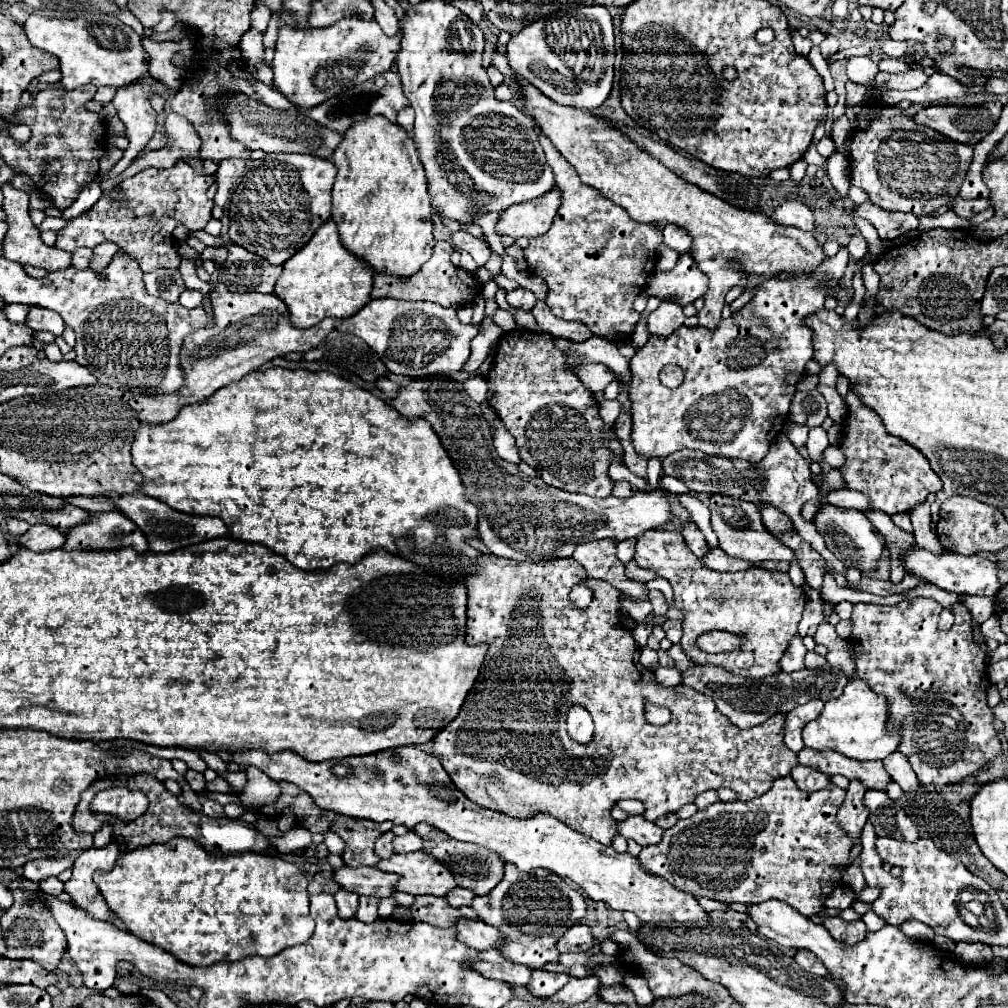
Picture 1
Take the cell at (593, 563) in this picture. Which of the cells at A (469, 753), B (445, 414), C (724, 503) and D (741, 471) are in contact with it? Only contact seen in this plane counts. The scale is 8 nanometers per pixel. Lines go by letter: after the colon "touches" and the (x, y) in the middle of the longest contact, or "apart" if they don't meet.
A: touches (596, 578)
B: touches (592, 540)
C: apart
D: apart

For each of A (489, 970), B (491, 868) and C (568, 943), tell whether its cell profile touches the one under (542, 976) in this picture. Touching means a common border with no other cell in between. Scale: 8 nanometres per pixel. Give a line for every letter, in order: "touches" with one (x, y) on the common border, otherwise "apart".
A: touches (529, 978)
B: apart
C: apart

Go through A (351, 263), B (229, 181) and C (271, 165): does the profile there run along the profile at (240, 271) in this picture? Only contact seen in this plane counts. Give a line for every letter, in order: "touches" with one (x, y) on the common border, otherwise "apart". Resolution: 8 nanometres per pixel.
A: touches (277, 278)
B: apart
C: touches (254, 253)

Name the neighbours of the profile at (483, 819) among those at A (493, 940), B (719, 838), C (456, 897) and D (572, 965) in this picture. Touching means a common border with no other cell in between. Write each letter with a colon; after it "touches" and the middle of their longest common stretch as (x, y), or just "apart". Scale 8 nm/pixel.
A: apart
B: touches (663, 878)
C: apart
D: apart

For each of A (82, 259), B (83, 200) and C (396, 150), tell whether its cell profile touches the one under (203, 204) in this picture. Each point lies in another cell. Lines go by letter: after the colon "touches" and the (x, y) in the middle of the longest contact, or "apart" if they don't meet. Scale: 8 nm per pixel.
A: touches (80, 248)
B: touches (88, 209)
C: apart

